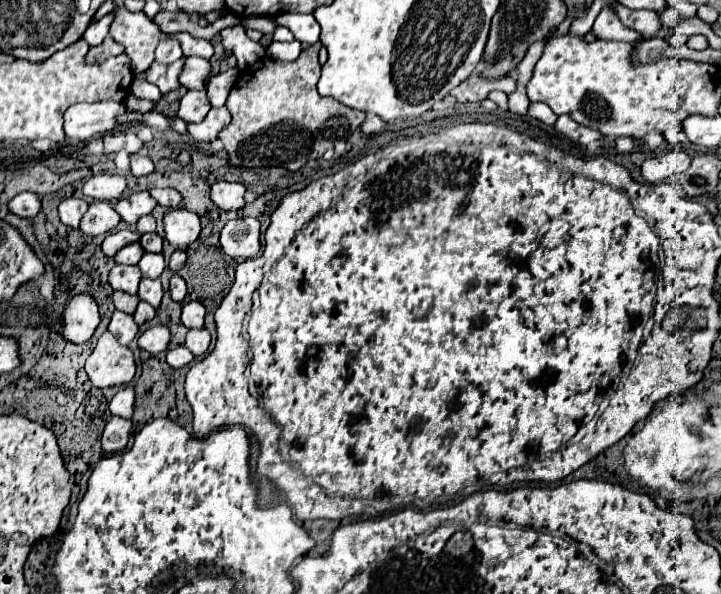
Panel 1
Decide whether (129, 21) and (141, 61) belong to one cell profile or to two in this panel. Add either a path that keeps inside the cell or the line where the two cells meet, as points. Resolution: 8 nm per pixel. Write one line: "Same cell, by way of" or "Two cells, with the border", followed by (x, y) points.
Same cell, by way of (136, 41)

